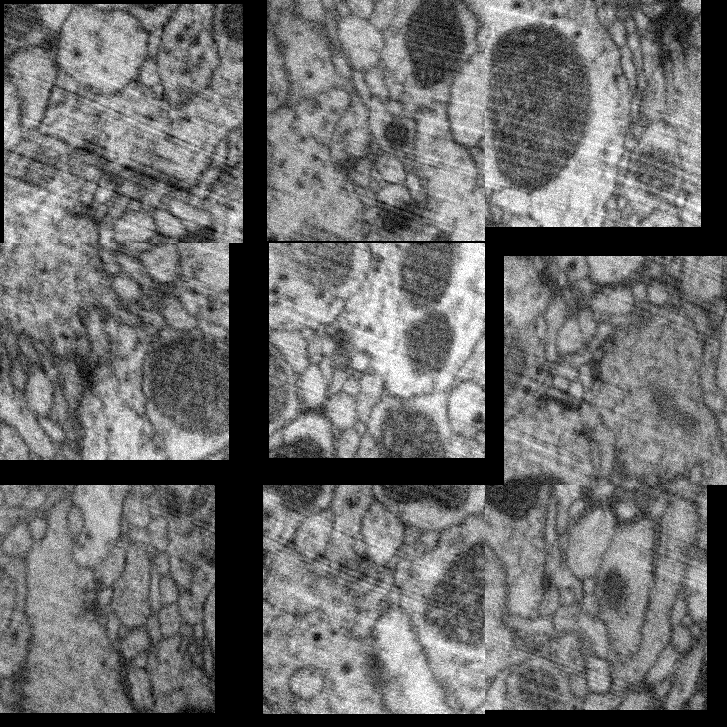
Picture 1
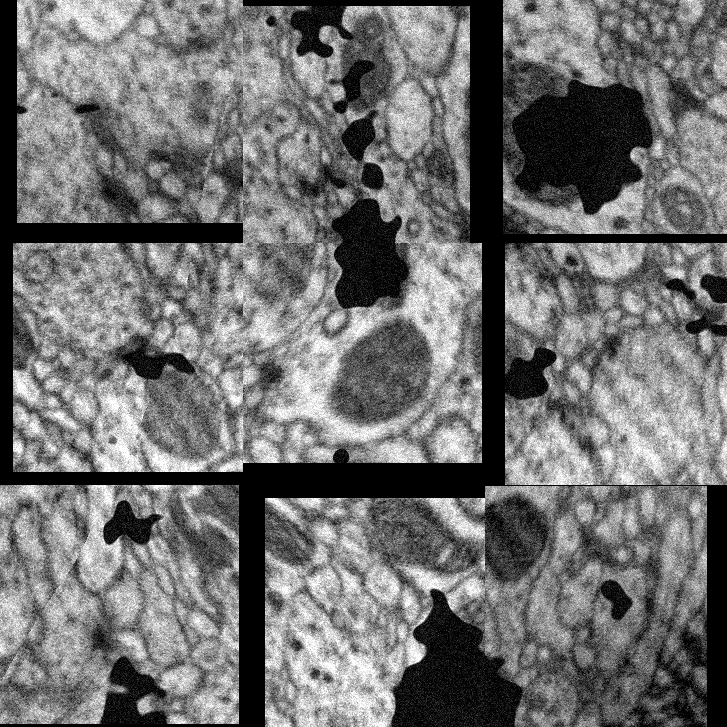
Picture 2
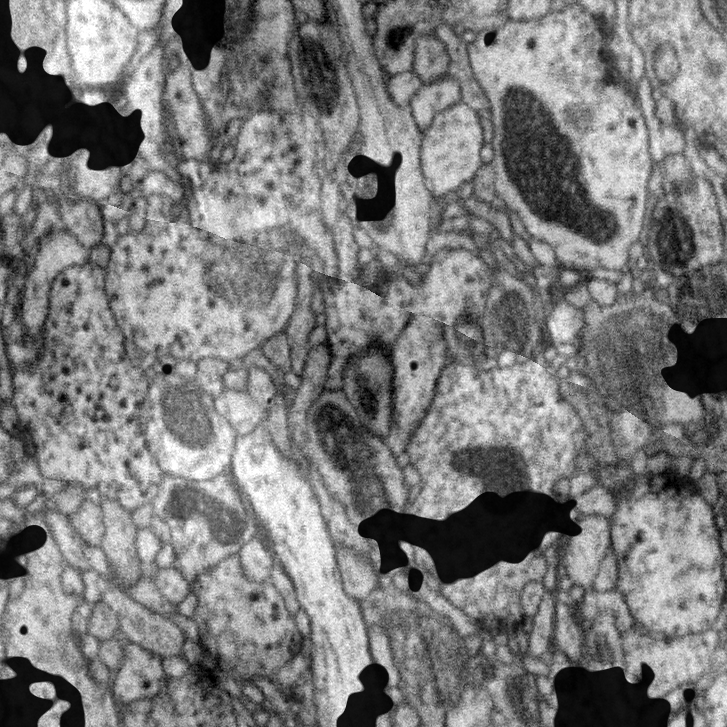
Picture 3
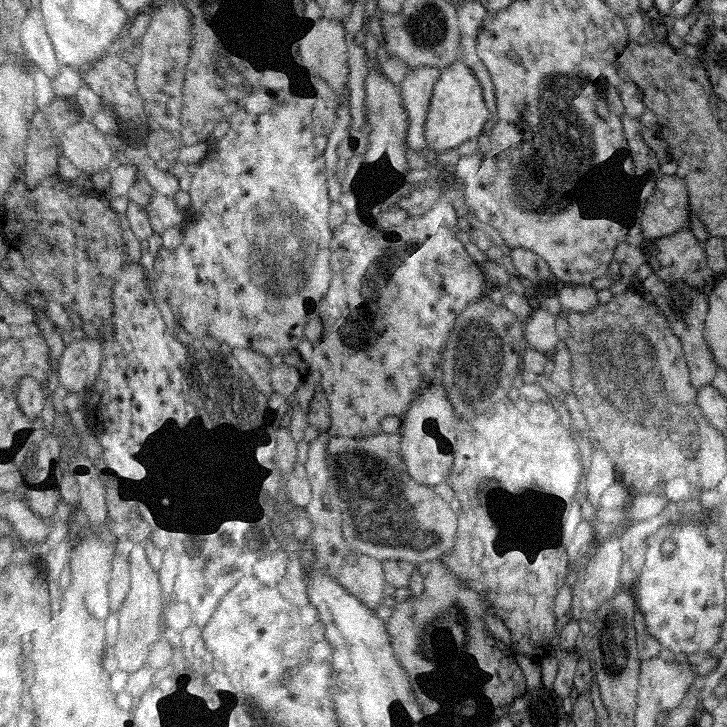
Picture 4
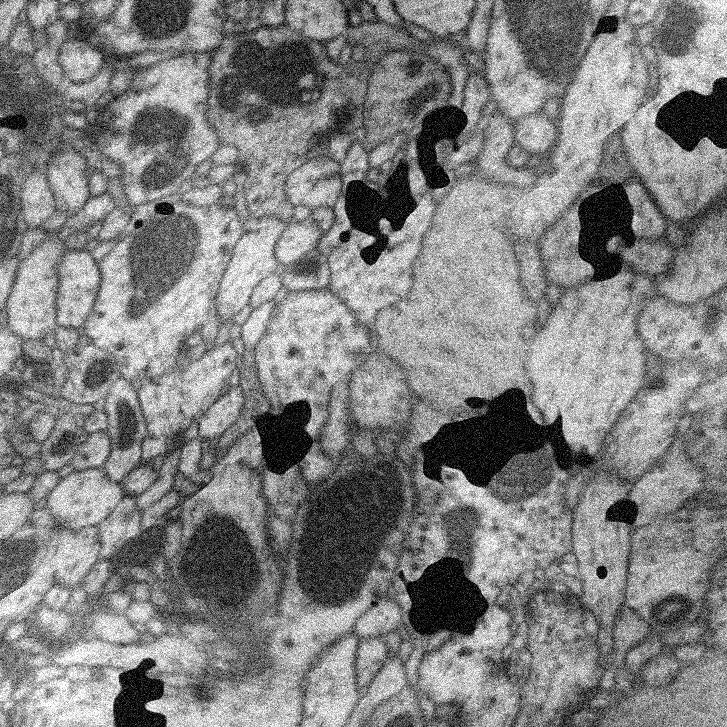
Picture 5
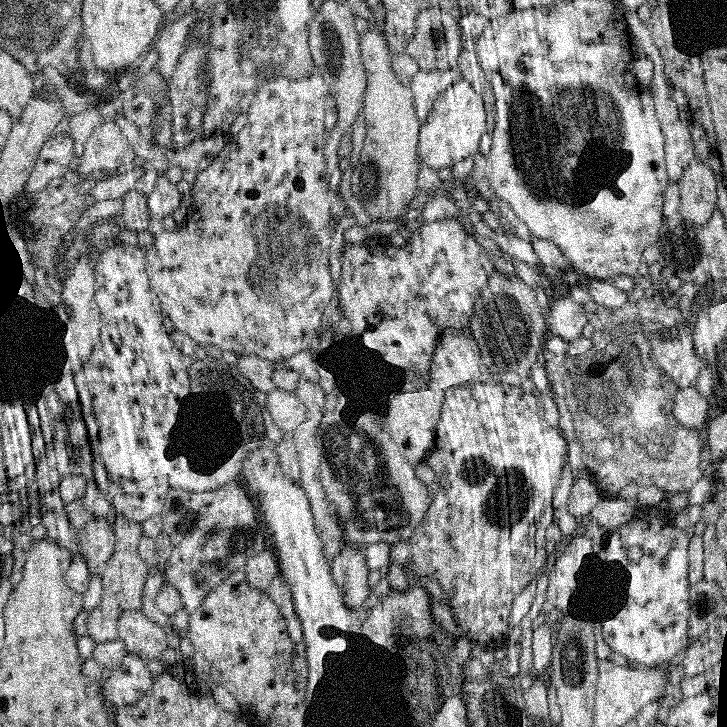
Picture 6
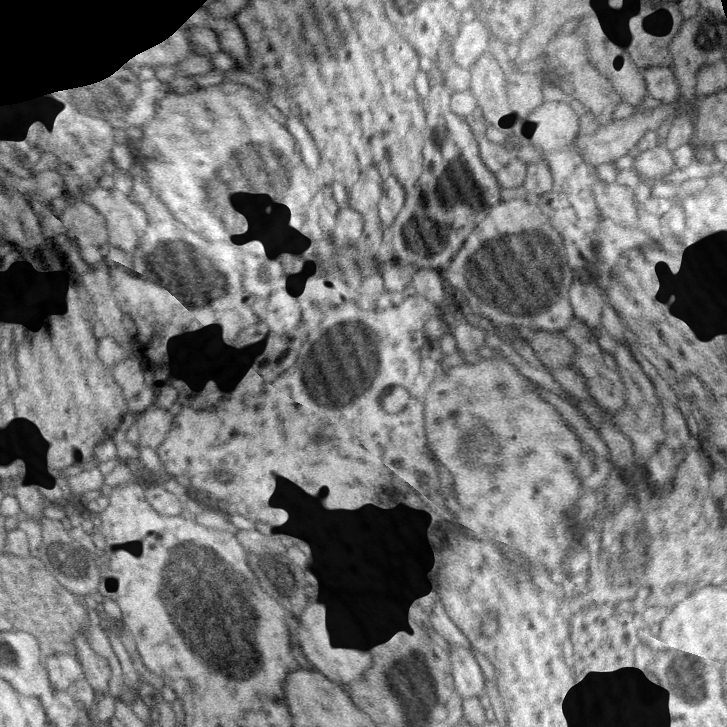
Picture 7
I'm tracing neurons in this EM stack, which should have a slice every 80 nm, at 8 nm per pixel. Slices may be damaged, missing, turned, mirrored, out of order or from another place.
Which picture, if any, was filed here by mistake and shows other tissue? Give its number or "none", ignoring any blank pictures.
5

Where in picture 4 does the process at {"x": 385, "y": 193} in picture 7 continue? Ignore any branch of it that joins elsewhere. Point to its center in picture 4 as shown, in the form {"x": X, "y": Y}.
{"x": 268, "y": 569}

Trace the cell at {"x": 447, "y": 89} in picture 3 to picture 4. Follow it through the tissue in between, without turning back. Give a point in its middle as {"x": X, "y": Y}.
{"x": 370, "y": 325}

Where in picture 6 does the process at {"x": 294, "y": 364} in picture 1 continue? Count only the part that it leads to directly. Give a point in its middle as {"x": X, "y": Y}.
{"x": 258, "y": 370}

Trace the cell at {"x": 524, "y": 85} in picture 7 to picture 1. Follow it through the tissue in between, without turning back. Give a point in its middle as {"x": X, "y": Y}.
{"x": 110, "y": 569}

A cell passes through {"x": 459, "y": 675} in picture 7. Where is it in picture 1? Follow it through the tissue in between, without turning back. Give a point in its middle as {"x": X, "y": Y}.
{"x": 361, "y": 43}

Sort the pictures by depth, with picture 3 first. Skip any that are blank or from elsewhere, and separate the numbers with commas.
3, 6, 4, 1, 2, 7

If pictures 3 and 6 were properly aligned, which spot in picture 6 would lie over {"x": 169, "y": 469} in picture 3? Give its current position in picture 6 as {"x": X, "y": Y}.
{"x": 179, "y": 482}

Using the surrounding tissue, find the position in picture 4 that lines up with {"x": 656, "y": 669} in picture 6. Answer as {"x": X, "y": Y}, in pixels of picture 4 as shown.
{"x": 697, "y": 662}

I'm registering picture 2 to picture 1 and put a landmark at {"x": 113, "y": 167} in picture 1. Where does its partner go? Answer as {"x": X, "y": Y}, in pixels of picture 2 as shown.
{"x": 120, "y": 130}

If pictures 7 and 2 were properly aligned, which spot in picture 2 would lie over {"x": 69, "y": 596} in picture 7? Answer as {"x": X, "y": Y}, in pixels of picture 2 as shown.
{"x": 696, "y": 178}

